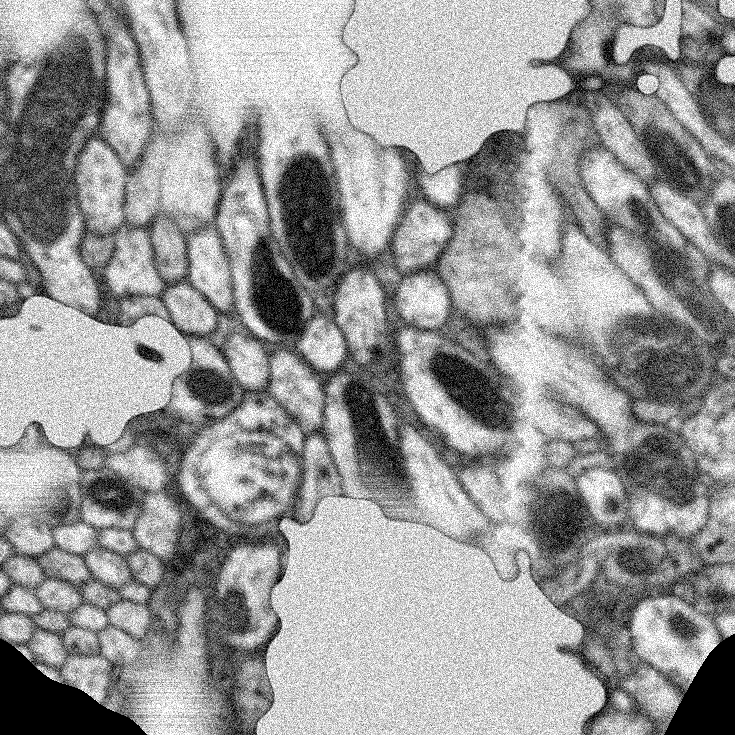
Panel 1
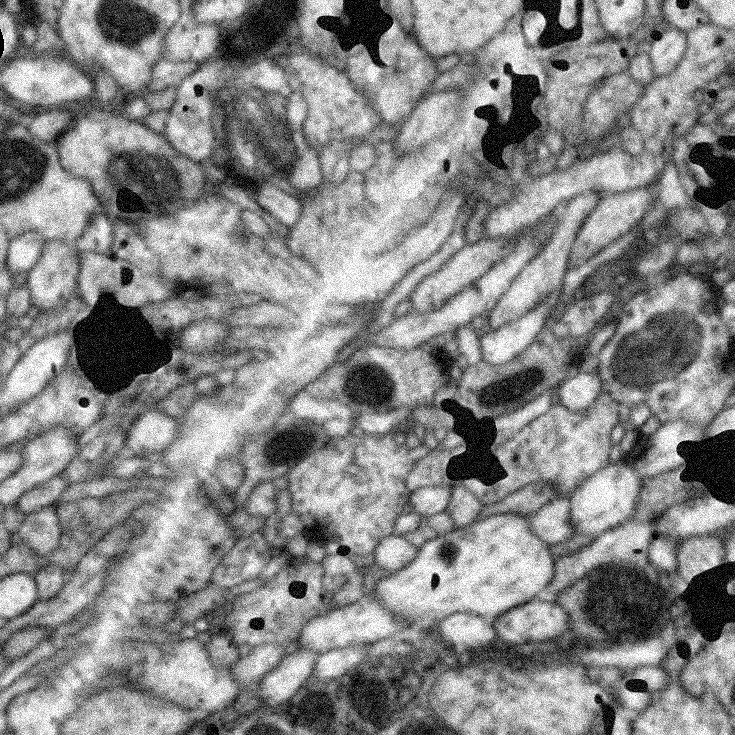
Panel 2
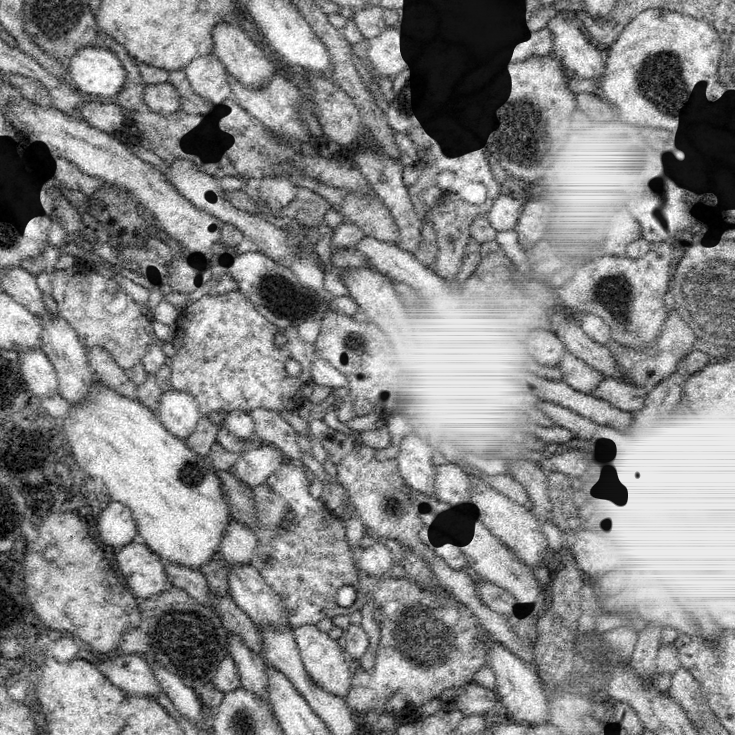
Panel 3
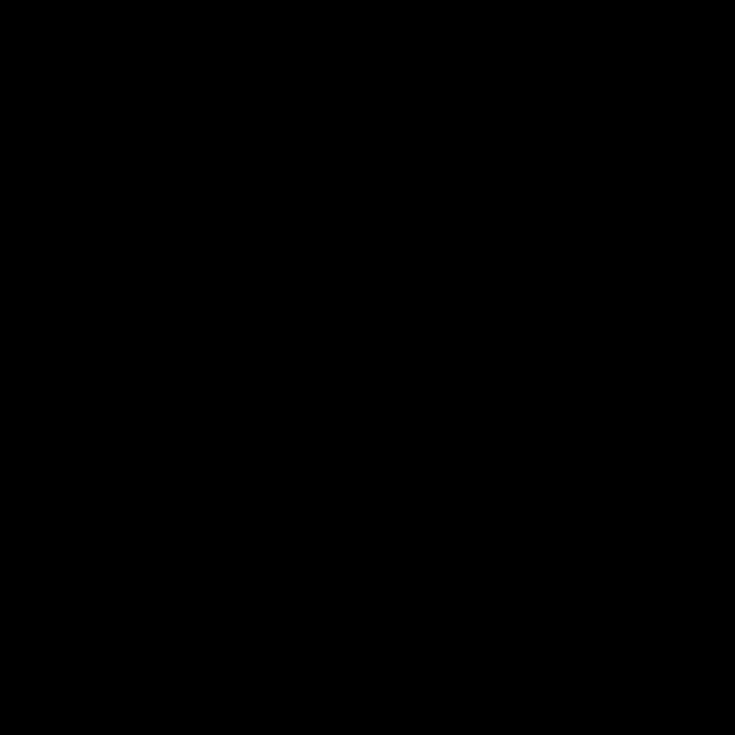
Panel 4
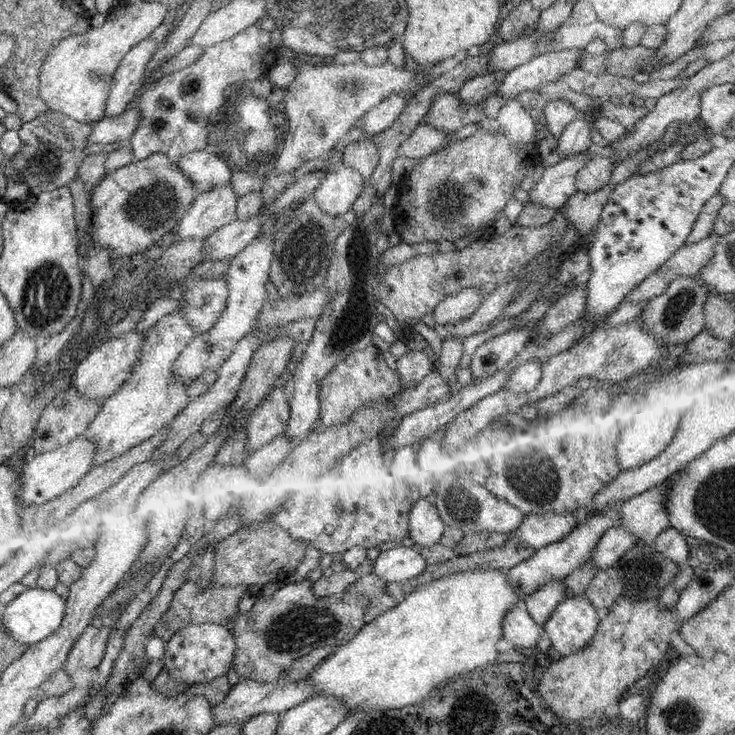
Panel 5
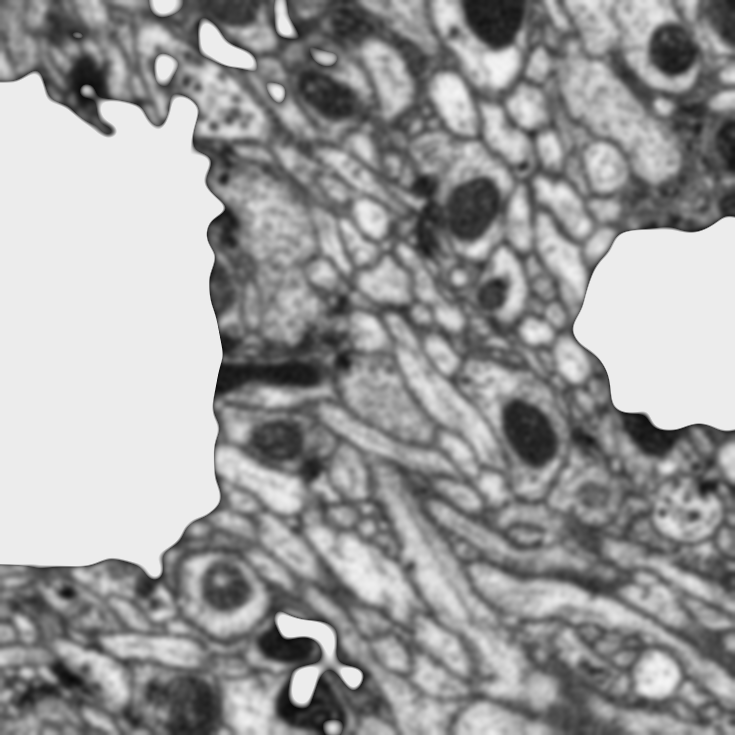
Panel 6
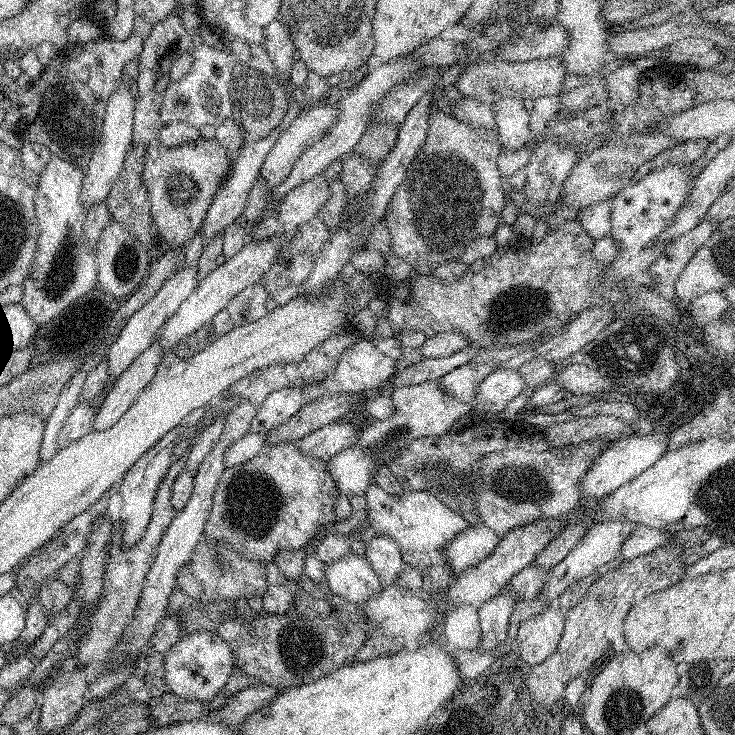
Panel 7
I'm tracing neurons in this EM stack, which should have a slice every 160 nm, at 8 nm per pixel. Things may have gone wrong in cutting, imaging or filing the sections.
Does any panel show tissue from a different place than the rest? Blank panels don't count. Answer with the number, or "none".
1

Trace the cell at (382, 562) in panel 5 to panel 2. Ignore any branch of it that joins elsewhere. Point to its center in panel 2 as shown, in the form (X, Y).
(394, 553)

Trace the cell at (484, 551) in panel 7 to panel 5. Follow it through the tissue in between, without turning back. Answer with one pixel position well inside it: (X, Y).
(537, 531)

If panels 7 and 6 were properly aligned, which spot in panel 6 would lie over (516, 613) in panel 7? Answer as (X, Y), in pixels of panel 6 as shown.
(585, 195)

